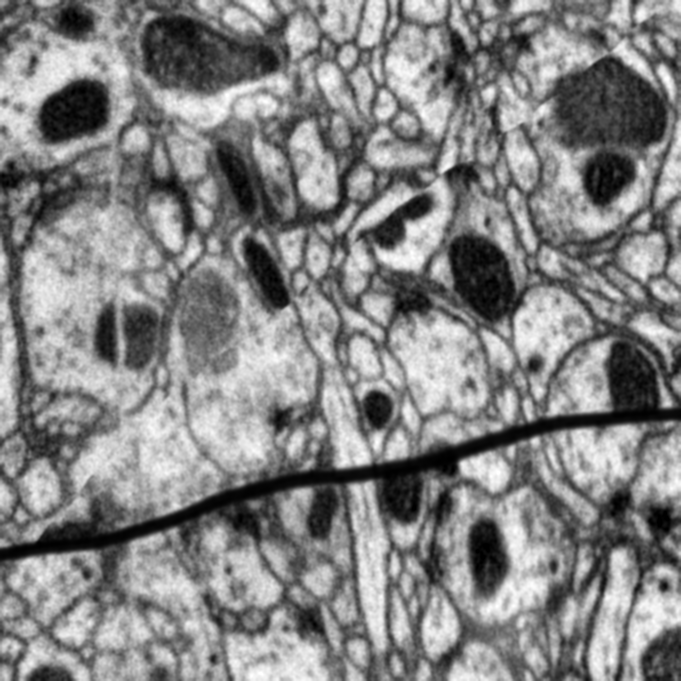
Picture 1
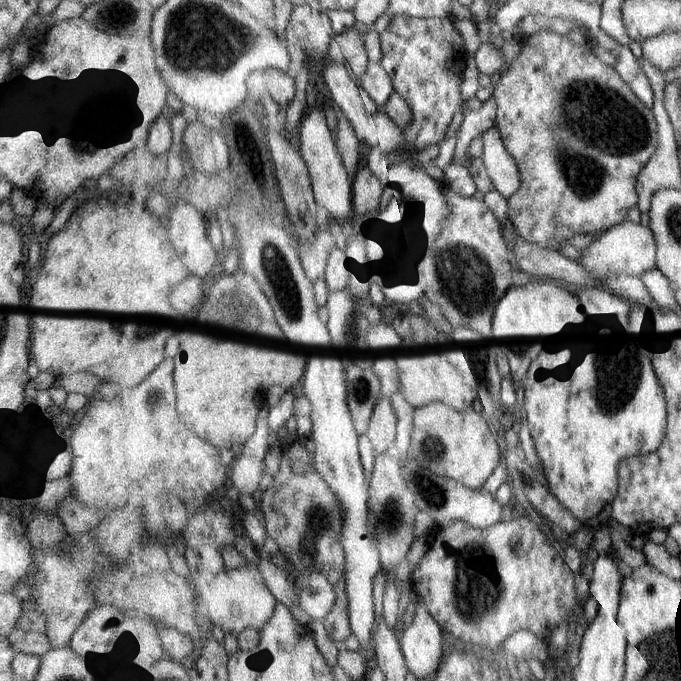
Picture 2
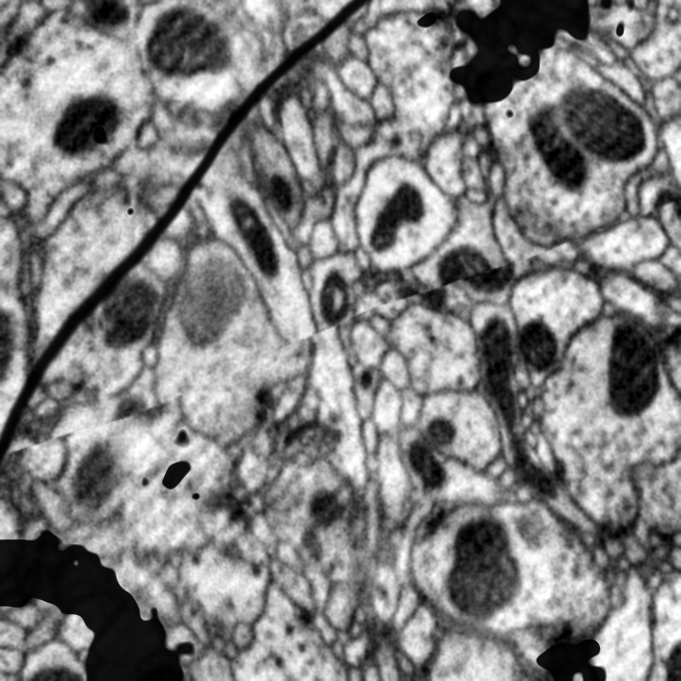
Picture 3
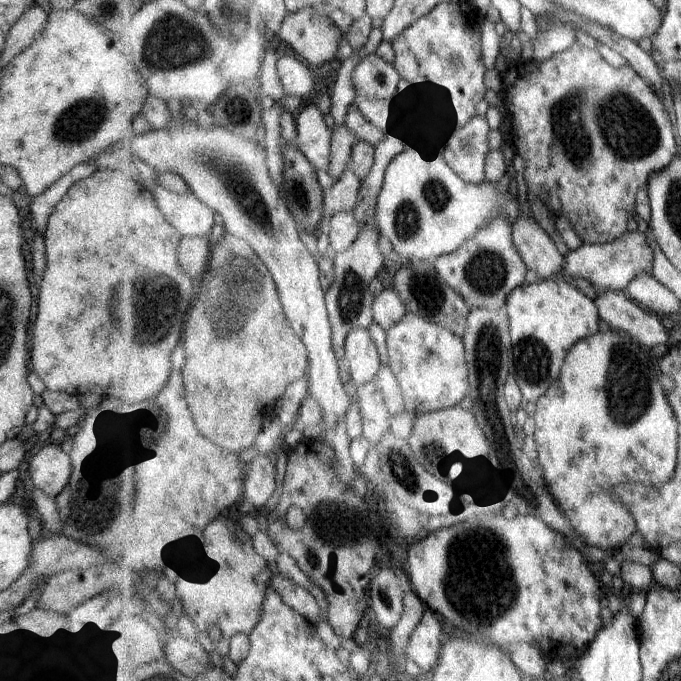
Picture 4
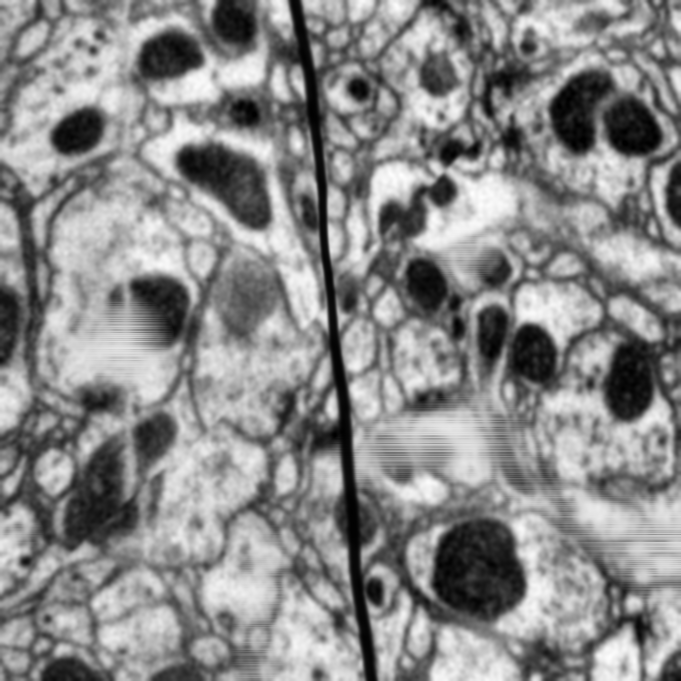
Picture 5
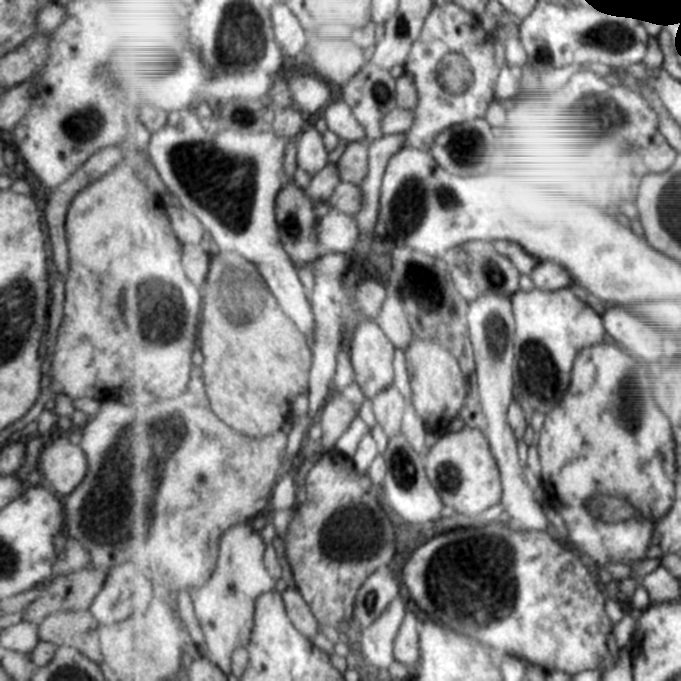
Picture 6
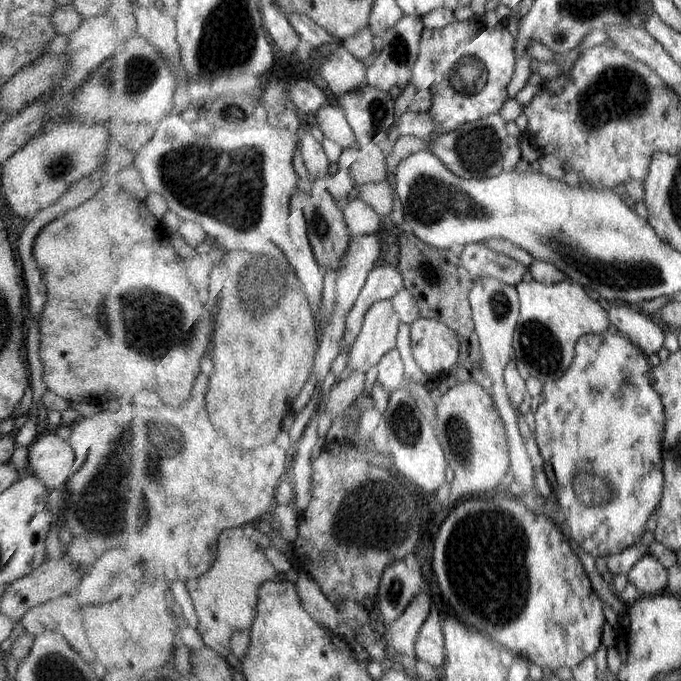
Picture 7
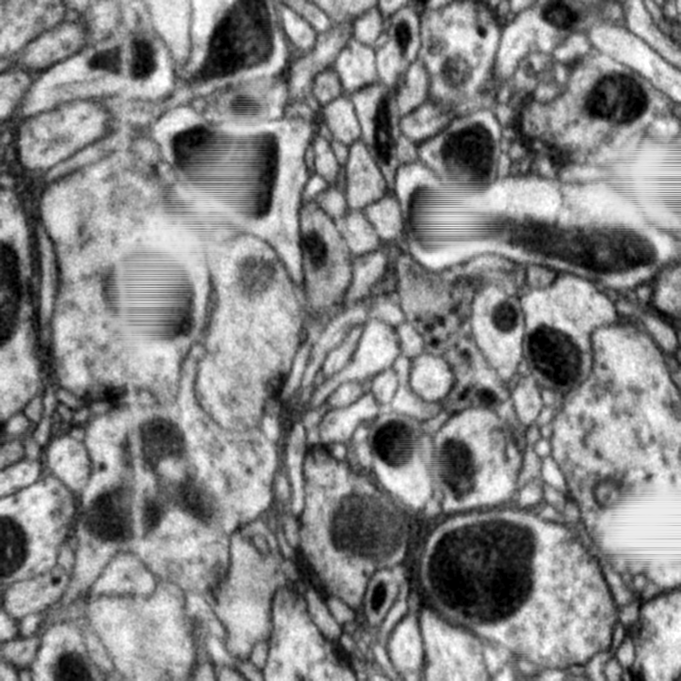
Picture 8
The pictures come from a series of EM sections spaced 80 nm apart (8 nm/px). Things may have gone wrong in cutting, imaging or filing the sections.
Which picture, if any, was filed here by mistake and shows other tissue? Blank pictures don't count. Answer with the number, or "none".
none

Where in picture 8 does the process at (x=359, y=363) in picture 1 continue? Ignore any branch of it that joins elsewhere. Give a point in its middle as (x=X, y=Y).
(x=378, y=350)

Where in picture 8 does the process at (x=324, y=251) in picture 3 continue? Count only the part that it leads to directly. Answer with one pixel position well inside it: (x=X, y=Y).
(x=361, y=235)

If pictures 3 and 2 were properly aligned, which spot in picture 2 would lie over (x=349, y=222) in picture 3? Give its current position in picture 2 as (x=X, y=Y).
(x=365, y=248)

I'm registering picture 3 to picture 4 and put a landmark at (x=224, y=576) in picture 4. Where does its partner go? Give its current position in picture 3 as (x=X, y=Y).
(x=226, y=565)

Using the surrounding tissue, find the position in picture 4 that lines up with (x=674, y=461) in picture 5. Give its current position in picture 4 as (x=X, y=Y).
(x=672, y=467)

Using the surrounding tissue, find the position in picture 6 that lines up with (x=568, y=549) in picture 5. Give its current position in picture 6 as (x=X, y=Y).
(x=563, y=567)

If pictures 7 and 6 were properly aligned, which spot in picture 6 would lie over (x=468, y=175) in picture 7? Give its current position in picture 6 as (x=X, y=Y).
(x=457, y=172)

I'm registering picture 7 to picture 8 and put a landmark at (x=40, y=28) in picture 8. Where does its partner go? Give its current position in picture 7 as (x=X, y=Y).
(x=39, y=54)

